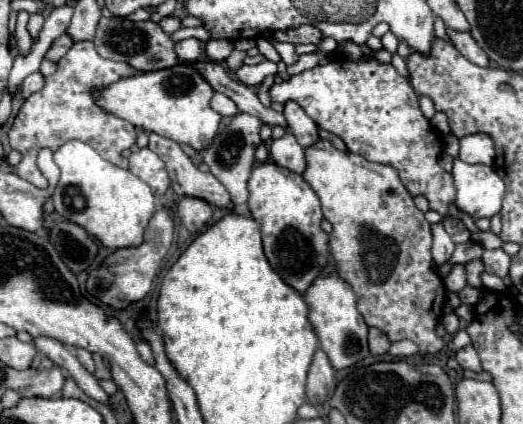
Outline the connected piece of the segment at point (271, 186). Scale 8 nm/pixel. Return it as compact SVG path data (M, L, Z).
M276 163L256 165L252 169L248 189L248 207L256 223L260 223L268 263L284 283L288 283L294 291L304 295L312 281L322 273L322 269L330 261L328 233L324 233L320 227L322 211L318 195L304 181L302 175L288 173L288 169Z

